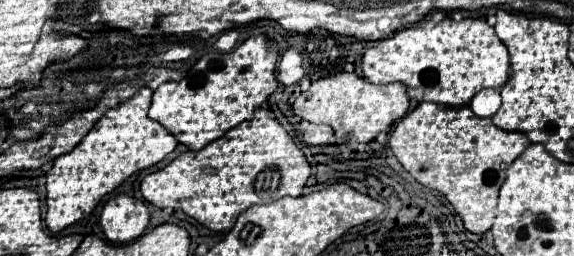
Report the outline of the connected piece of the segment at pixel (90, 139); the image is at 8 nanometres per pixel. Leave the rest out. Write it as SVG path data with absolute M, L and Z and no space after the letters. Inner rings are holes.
M143 87L127 101L119 103L119 107L109 109L71 153L53 161L53 167L47 173L45 225L49 231L57 233L87 217L97 203L115 191L125 179L137 171L157 165L177 147L177 139L161 123L147 115L151 95L153 91Z

